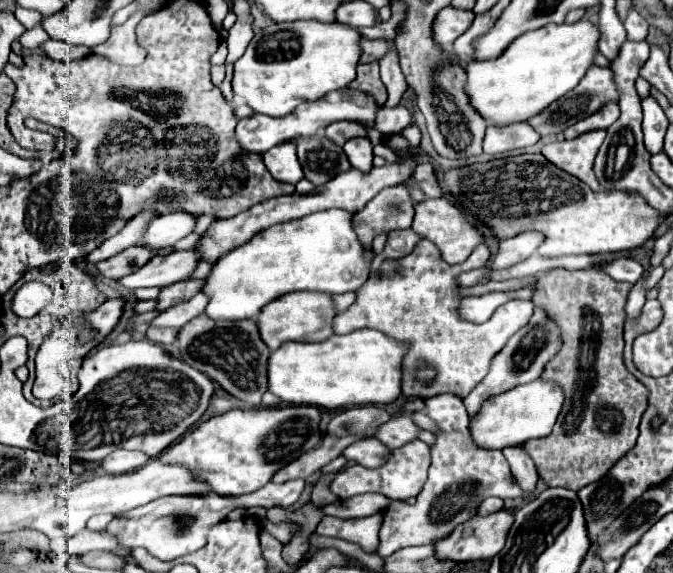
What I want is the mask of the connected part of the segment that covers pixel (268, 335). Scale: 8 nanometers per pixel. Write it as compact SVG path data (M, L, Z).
M291 292L285 294L271 304L267 304L257 316L257 324L261 330L263 342L269 350L277 350L285 342L323 342L333 336L333 318L335 306L331 294L323 292Z

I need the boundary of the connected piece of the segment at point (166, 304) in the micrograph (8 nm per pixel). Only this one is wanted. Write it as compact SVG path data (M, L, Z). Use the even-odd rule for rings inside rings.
M189 278L177 284L165 286L163 292L159 294L159 310L167 310L179 302L193 298L193 294L201 292L201 286L205 286L205 280L197 280L197 278Z

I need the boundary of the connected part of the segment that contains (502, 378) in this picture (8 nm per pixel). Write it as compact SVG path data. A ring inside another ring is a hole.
M535 308L535 314L531 316L529 324L523 326L509 342L507 346L501 350L501 354L497 354L497 358L493 360L491 364L491 372L487 374L487 378L463 400L465 402L465 408L469 412L469 418L475 418L477 412L481 410L483 402L495 394L503 394L515 386L521 386L521 384L527 384L527 382L533 382L537 380L543 370L545 370L545 364L553 358L553 354L559 352L561 348L561 330L559 326L553 322L553 318L543 310L543 308Z

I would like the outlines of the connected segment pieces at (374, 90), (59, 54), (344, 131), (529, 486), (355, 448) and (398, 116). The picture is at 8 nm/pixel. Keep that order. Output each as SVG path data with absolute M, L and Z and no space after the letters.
M371 62L371 64L359 64L357 68L357 78L351 82L353 88L357 90L365 90L369 94L373 94L377 98L377 102L387 100L387 88L379 78L379 64Z
M47 40L43 44L43 52L49 54L49 58L57 58L57 60L73 60L73 58L81 58L85 54L91 52L91 48L87 46L75 46L69 44L65 40Z
M335 122L333 126L325 128L325 134L333 142L337 142L339 146L343 146L353 136L367 136L367 130L363 126L357 126L357 122Z
M511 446L511 448L503 448L503 454L511 466L511 472L513 476L517 478L519 486L531 494L535 490L535 484L537 484L537 470L535 470L535 464L531 460L531 456L523 450L523 446Z
M365 438L361 442L355 442L343 452L349 462L357 462L365 468L381 468L387 462L389 454L391 450L377 438Z
M401 104L395 108L385 108L381 110L381 114L377 114L377 130L383 136L391 136L391 134L399 134L405 126L409 126L411 120L411 110L403 108Z

